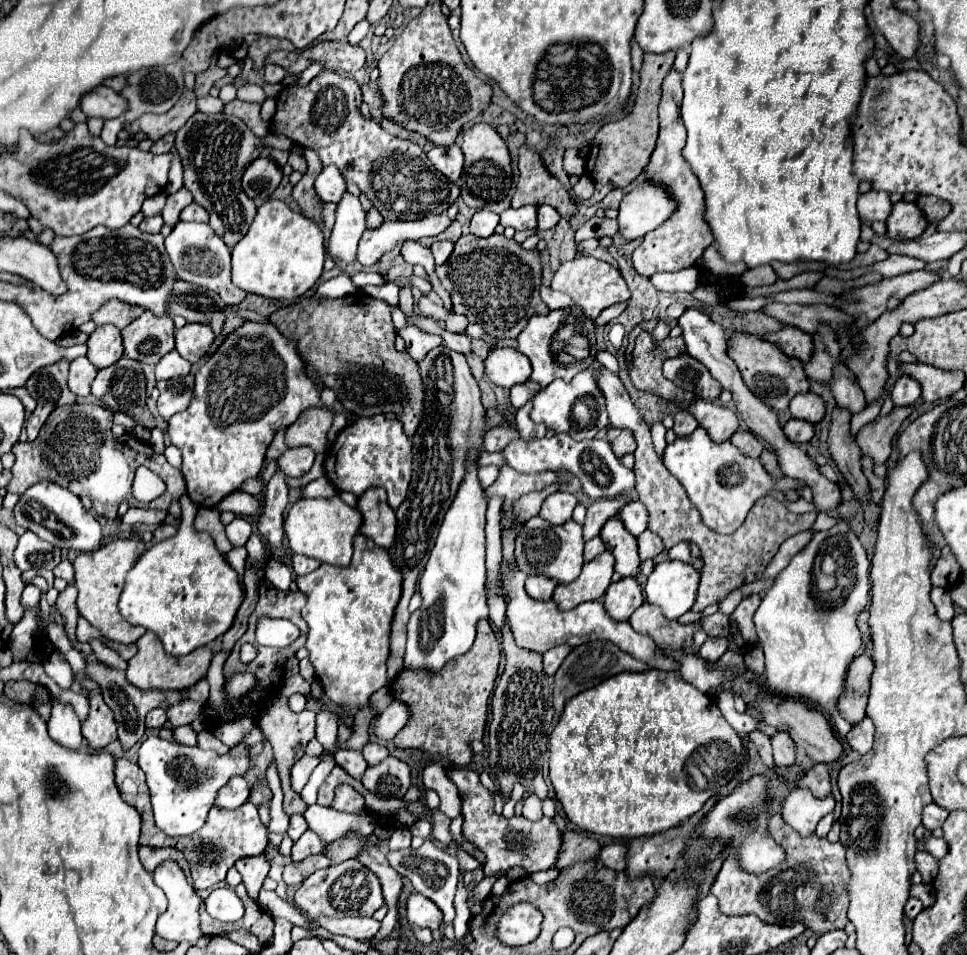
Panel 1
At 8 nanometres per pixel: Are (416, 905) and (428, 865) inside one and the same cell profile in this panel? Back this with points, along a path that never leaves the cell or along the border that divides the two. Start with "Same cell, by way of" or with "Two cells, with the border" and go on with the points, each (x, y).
Two cells, with the border (416, 893), (426, 896), (437, 904), (439, 910), (443, 913), (444, 923)

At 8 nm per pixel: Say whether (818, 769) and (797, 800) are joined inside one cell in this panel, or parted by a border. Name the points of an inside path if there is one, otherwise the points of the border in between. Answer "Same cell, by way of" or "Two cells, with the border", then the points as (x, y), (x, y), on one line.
Two cells, with the border (800, 787), (808, 788), (816, 797), (819, 798), (826, 798), (827, 796), (831, 795)

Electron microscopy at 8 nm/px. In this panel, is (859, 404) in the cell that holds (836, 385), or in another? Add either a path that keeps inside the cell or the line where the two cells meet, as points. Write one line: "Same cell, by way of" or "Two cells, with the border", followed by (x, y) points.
Same cell, by way of (846, 385)

